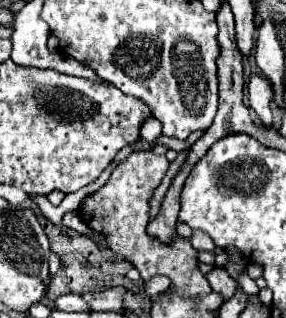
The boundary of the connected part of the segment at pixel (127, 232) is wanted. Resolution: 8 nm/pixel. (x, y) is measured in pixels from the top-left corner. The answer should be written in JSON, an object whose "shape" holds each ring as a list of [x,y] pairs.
{"shape":[[[153,150],[133,152],[111,172],[109,180],[95,194],[89,194],[81,202],[79,214],[89,228],[101,232],[107,238],[107,244],[113,252],[125,256],[129,262],[135,260],[133,264],[143,280],[149,280],[155,274],[165,274],[171,278],[171,290],[179,290],[183,298],[197,298],[211,292],[207,278],[199,270],[197,250],[193,250],[189,240],[179,236],[175,236],[173,244],[161,244],[157,238],[145,232],[149,222],[149,198],[159,186],[167,168],[167,158],[155,154]]]}

